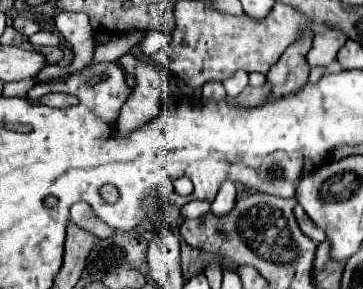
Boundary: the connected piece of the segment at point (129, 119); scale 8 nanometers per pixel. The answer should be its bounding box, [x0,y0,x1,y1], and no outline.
[118,53,162,135]

